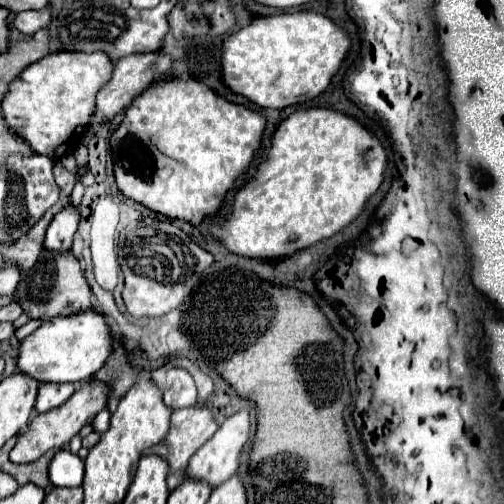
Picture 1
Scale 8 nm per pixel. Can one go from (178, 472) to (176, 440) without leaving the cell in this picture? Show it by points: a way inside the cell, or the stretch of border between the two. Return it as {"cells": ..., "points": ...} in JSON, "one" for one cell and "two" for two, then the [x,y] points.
{"cells":"one","points":[[179,462]]}

